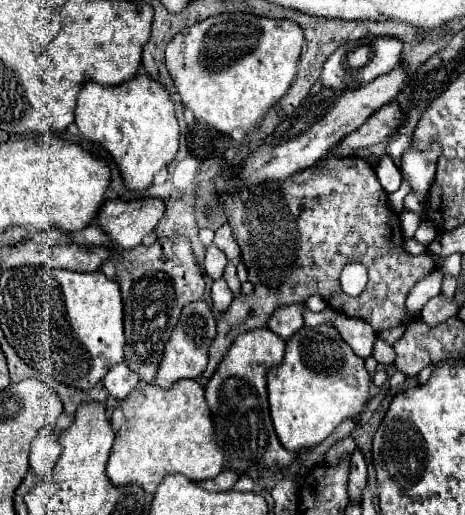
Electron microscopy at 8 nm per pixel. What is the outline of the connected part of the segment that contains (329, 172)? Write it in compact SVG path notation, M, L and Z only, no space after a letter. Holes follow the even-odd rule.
M327 154L315 166L305 168L299 174L295 174L283 182L267 182L267 184L251 188L251 190L243 188L233 198L227 198L225 212L227 212L229 224L235 232L235 240L241 246L241 258L247 264L249 280L255 284L255 292L233 300L227 314L217 320L217 336L209 348L209 364L197 380L203 388L207 386L209 376L213 376L217 364L229 350L231 342L241 332L265 328L267 320L271 318L271 312L275 312L277 308L305 302L309 296L317 294L337 312L341 312L345 316L355 316L355 318L367 320L375 332L381 332L387 328L409 324L405 318L405 314L407 314L405 300L407 300L411 288L435 270L433 262L425 254L411 256L405 252L399 216L393 214L393 210L389 208L387 192L383 192L373 168L365 160L355 158L355 156L347 158L347 160L339 160L339 158L333 158L331 154ZM347 264L363 264L369 272L369 282L367 282L365 292L361 292L355 298L347 296L339 284L339 274ZM375 284L387 284L387 300L383 306L377 306L371 298Z

